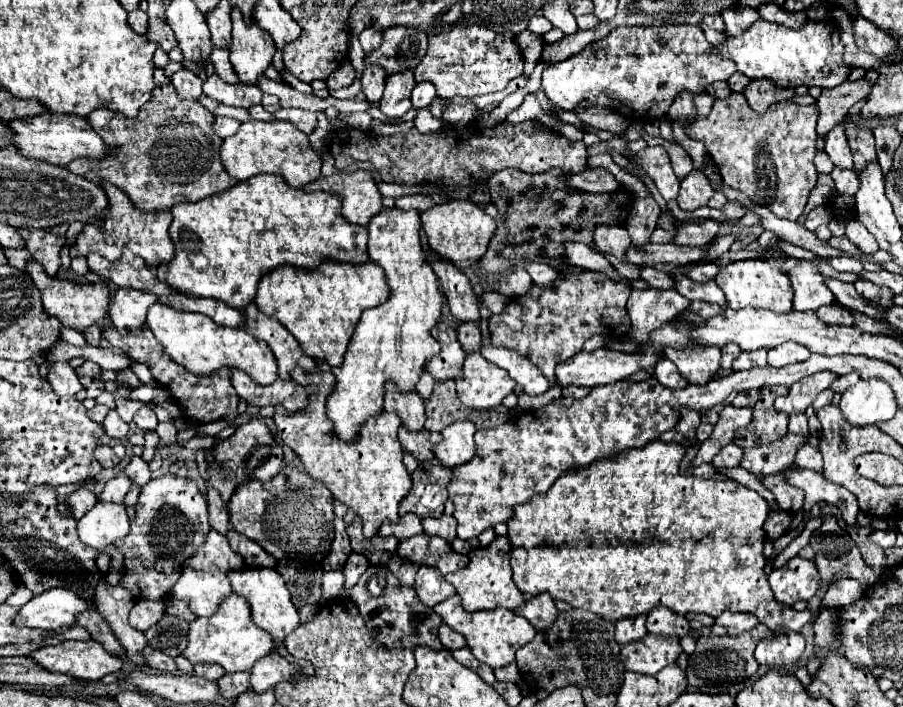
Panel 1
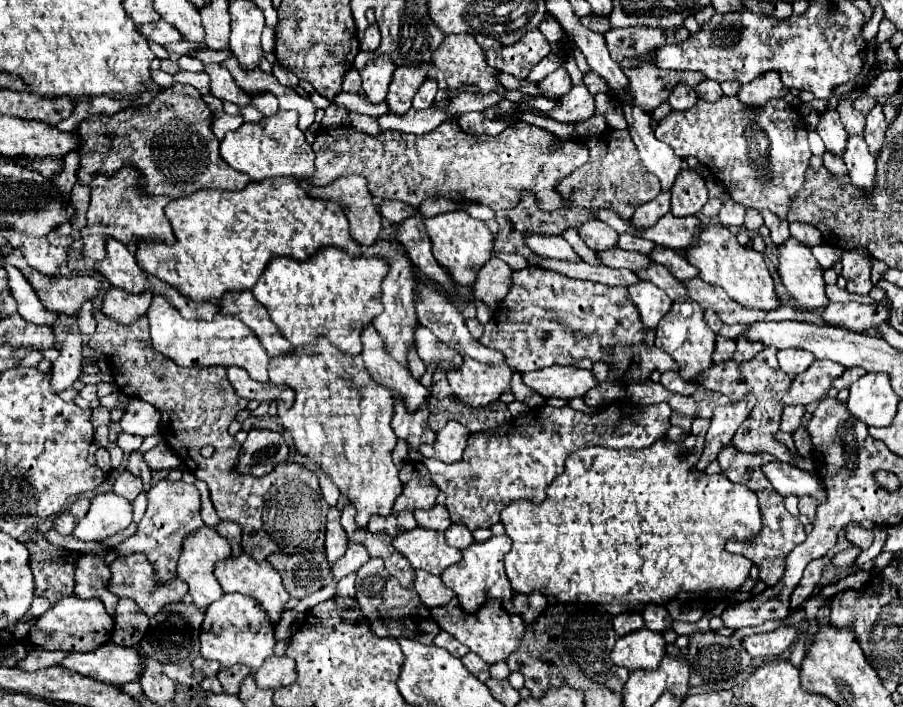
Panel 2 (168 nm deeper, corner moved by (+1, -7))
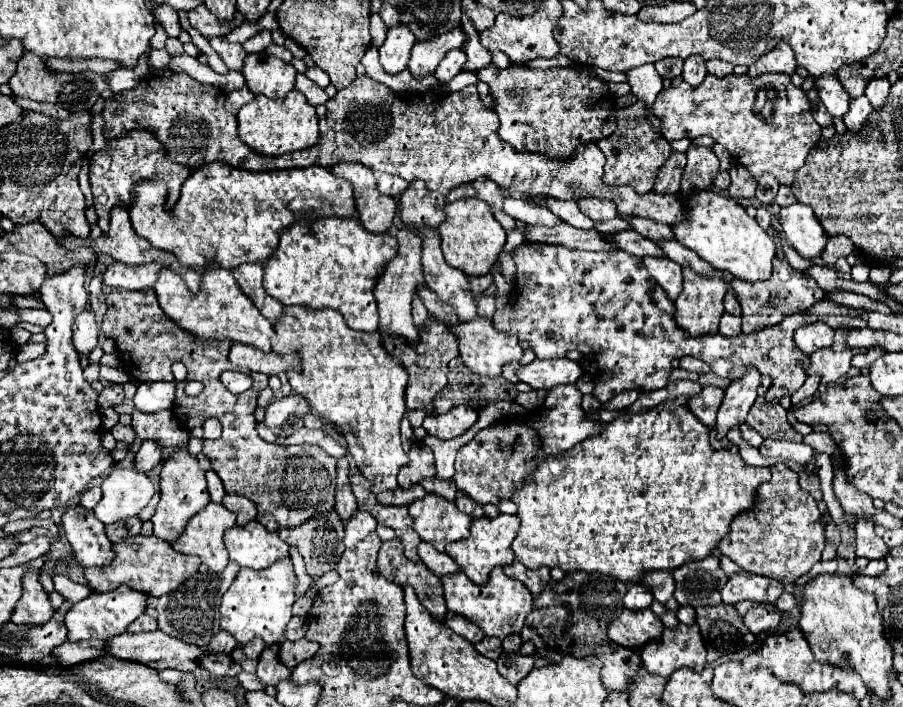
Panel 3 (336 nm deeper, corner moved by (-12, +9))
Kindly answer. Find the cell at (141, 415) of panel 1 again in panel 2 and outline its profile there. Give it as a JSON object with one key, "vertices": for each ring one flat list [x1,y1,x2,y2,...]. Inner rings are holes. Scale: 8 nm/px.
{"vertices":[[131,398,129,406,121,418,121,428,127,434,137,434,137,436,153,436,159,434,159,424,161,424,161,414,153,404]]}

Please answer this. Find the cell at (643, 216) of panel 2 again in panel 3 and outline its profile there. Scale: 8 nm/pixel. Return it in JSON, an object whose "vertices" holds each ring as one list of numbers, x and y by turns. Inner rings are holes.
{"vertices":[[672,152,670,160,662,166,662,172,658,172,654,192,656,194,676,194,680,190,684,166,686,166,686,154]]}

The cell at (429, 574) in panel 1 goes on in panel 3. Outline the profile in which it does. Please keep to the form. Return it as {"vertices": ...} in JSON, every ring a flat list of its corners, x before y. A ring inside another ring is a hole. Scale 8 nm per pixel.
{"vertices":[[420,542,418,554,420,554,420,560,422,560,438,578,444,578,444,576,450,576,450,574,460,572,458,564,454,564,454,560,450,560,448,554,438,552,436,548,430,548,430,544,426,544,426,542]]}

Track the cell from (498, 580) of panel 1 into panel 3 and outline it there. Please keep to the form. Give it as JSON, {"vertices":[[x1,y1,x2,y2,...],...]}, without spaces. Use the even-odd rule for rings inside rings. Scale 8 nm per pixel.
{"vertices":[[500,514,494,520,482,518,482,520,474,520,472,528,470,528,470,536,466,540,454,542,446,546,446,554,450,554,450,558,462,568,462,572,474,582,474,584,486,584,486,580,490,578,490,572,500,566,510,566,514,562,514,552,510,548,512,540,516,538,520,528,520,520,518,516,512,514]]}

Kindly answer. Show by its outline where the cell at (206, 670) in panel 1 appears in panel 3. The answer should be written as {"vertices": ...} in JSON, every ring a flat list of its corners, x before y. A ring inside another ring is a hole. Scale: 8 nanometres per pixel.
{"vertices":[[218,632,214,636,214,640,210,640,208,644,208,652,210,654,230,654,234,648,238,646,238,642,234,640,234,636,230,636,228,632]]}

